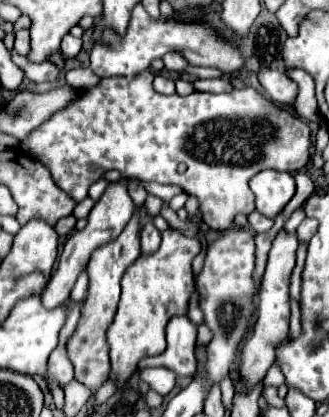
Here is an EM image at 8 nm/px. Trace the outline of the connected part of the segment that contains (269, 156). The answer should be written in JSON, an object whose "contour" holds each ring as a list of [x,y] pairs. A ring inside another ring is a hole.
{"contour":[[[147,70],[147,72],[141,72],[137,78],[133,80],[127,80],[127,78],[103,78],[99,86],[95,88],[89,88],[89,90],[81,90],[81,96],[65,110],[53,114],[47,122],[43,122],[37,130],[33,130],[33,134],[21,142],[21,148],[23,150],[31,150],[51,172],[53,180],[57,182],[59,188],[63,188],[69,196],[73,196],[75,202],[81,202],[85,196],[87,196],[87,190],[93,182],[97,182],[107,170],[119,170],[121,176],[127,176],[127,178],[137,178],[137,180],[153,180],[153,182],[159,182],[159,184],[175,184],[179,186],[183,192],[195,196],[201,204],[201,210],[203,210],[203,222],[213,230],[213,232],[225,232],[233,226],[233,218],[237,214],[251,214],[255,210],[255,198],[251,196],[251,188],[249,188],[249,180],[259,174],[261,170],[265,168],[273,168],[273,170],[283,170],[283,172],[297,172],[301,170],[307,162],[309,162],[309,156],[311,156],[311,132],[309,132],[309,126],[293,116],[289,110],[277,106],[275,102],[271,102],[269,98],[261,96],[255,88],[251,86],[243,86],[243,88],[235,88],[231,94],[213,94],[213,92],[191,92],[189,96],[179,96],[179,94],[173,94],[173,96],[163,96],[163,94],[157,94],[153,90],[153,72]],[[179,164],[185,164],[185,172],[177,172]]]}

